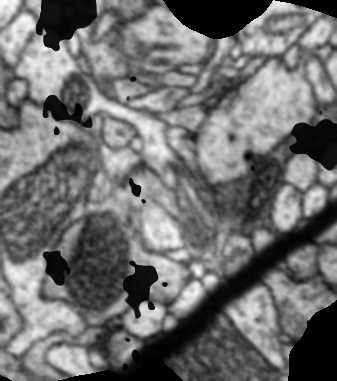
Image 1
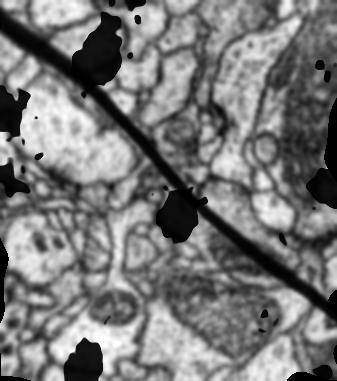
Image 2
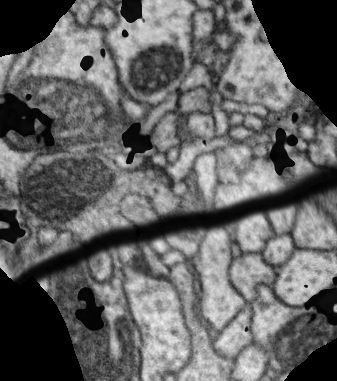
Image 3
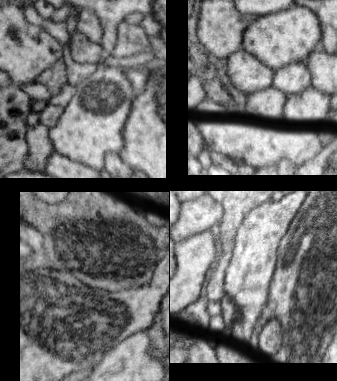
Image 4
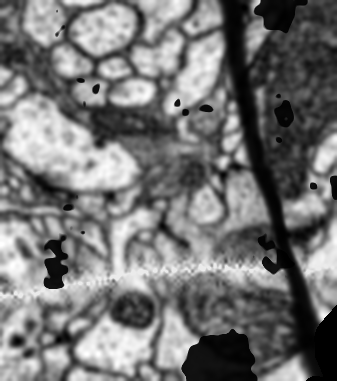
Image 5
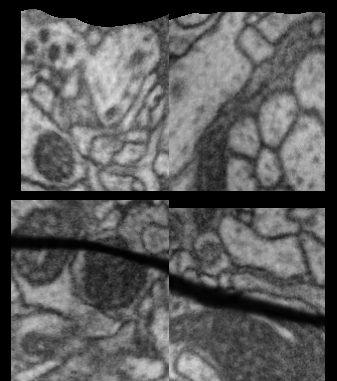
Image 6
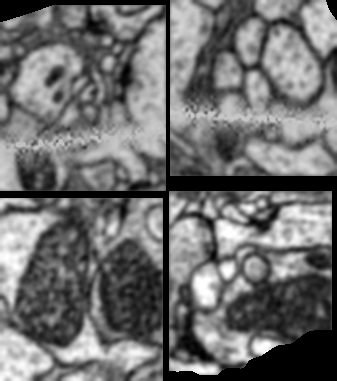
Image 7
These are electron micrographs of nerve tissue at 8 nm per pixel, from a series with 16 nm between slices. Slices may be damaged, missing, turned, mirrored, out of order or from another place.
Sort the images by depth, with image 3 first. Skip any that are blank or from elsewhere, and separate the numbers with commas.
3, 6, 4, 7, 2, 5, 1

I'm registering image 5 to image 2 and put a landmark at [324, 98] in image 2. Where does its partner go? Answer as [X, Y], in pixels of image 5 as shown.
[307, 96]

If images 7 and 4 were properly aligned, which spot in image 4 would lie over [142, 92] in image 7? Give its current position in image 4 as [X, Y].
[256, 146]

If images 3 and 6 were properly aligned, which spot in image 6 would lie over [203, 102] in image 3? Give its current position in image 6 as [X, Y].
[108, 145]

